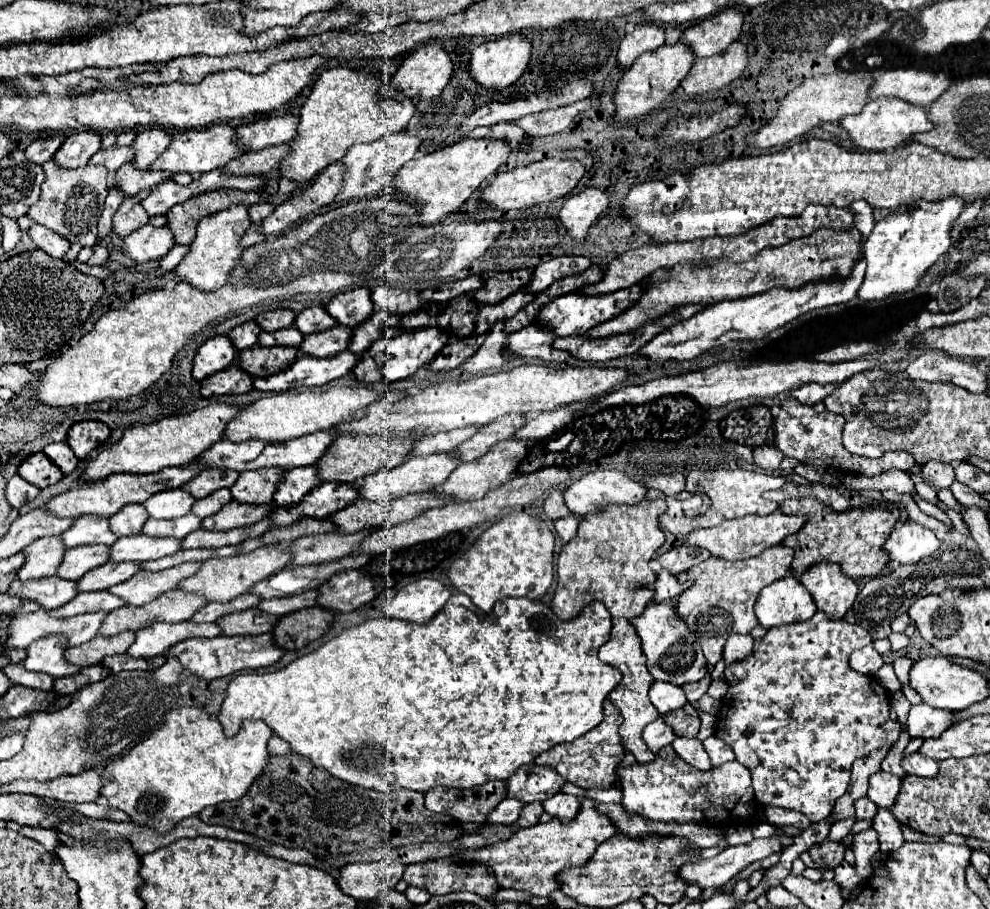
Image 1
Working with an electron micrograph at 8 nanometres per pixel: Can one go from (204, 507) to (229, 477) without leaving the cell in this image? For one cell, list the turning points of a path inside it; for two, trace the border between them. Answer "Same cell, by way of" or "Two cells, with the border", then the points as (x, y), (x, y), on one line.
Two cells, with the border (197, 500), (206, 498), (208, 495), (211, 495), (214, 491), (218, 491), (218, 489), (229, 488)

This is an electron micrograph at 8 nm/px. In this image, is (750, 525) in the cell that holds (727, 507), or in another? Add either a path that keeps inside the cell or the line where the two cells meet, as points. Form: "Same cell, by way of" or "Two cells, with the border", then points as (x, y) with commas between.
Two cells, with the border (685, 538), (692, 531), (698, 529), (719, 526), (724, 521), (751, 514), (769, 515), (772, 511), (779, 508)

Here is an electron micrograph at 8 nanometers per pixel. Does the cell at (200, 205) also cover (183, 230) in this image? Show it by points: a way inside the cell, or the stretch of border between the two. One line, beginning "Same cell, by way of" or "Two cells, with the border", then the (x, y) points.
Same cell, by way of (180, 223)

